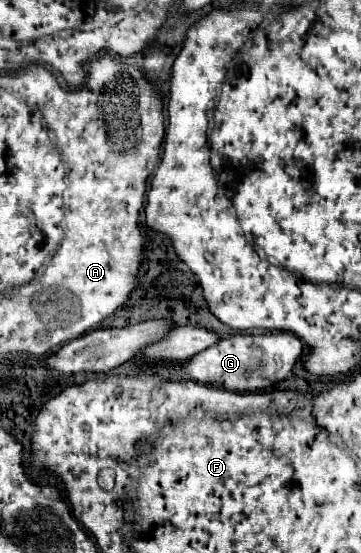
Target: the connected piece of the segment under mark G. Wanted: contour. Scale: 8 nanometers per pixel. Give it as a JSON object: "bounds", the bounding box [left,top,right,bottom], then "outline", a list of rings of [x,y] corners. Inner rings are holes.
{"bounds":[187,332,303,390],"outline":[[[289,332],[259,334],[259,336],[237,334],[223,338],[217,346],[211,346],[211,350],[193,356],[191,362],[187,364],[187,370],[197,382],[215,388],[257,390],[257,388],[267,388],[291,376],[295,362],[301,356],[303,356],[303,342],[295,334]]]}

